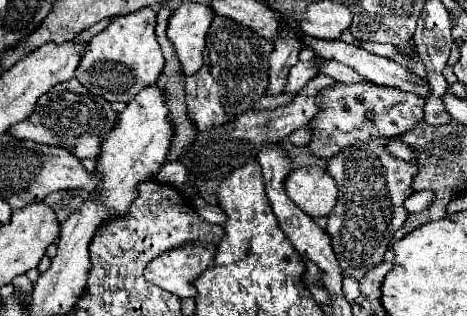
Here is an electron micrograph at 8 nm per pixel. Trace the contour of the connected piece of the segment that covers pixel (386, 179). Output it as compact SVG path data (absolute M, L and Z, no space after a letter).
M386 141L360 143L356 149L340 151L328 161L328 173L338 185L338 201L328 215L326 233L332 239L342 275L352 275L358 281L382 261L394 231L406 221L408 213L402 203L412 193L410 183L418 171L416 165L388 155L384 151Z

